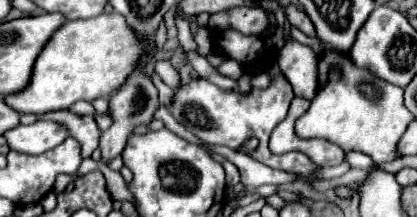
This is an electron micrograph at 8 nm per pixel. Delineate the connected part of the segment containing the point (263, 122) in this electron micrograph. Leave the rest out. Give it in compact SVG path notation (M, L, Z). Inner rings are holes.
M276 63L270 65L270 73L276 75L276 83L272 83L272 87L268 87L268 89L260 89L260 91L252 89L248 95L240 95L238 91L222 91L220 87L216 87L214 83L210 83L206 79L194 79L194 81L190 81L186 85L178 85L174 89L174 97L172 97L172 103L168 109L176 121L180 121L190 133L194 133L198 139L202 139L206 143L240 149L248 137L256 137L260 141L260 145L252 153L254 159L258 159L260 163L264 163L268 167L284 169L284 171L292 171L302 177L308 177L310 169L314 171L316 165L310 163L310 159L304 153L290 151L284 155L274 155L268 149L270 133L280 121L284 121L290 101L294 97L290 83L284 81L284 75L280 75L280 69Z

